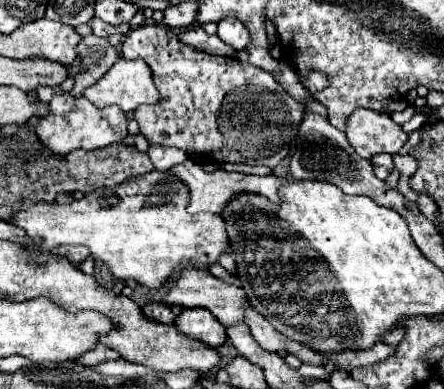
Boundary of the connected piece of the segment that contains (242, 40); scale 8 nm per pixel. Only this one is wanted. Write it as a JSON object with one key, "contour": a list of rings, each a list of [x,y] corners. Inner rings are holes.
{"contour":[[[227,18],[227,20],[221,20],[219,22],[219,30],[217,30],[217,36],[231,44],[233,48],[247,48],[249,44],[249,32],[247,32],[247,26],[241,24],[237,18]]]}

